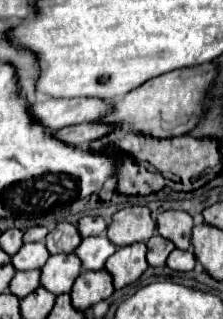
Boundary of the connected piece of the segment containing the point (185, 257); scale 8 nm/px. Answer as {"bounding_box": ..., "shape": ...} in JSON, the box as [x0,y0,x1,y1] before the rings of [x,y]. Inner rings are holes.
{"bounding_box":[166,249,196,271],"shape":[[[174,249],[168,257],[168,263],[166,263],[170,269],[176,269],[176,271],[192,271],[194,265],[196,265],[196,257],[192,251],[182,251],[182,249]]]}

